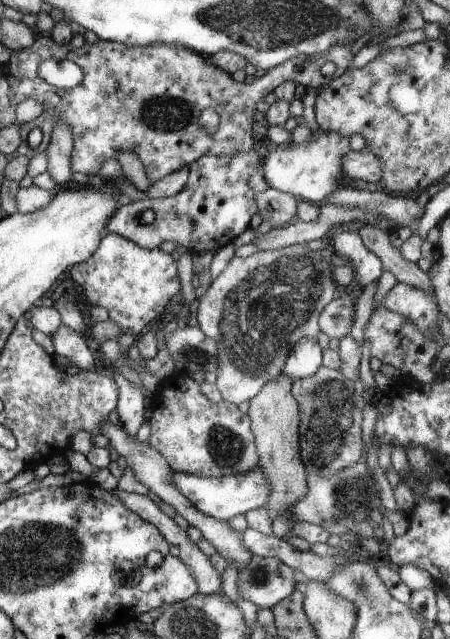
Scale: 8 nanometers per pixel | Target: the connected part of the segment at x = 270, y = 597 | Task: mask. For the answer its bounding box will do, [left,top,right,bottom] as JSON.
[238,555,303,609]

